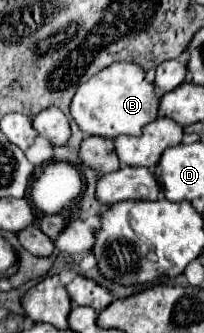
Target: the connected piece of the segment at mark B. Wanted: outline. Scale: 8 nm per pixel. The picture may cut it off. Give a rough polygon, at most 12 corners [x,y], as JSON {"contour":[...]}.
{"contour":[[119,61],[77,89],[87,135],[141,135],[159,115],[141,65]]}

